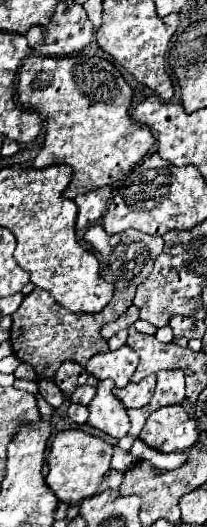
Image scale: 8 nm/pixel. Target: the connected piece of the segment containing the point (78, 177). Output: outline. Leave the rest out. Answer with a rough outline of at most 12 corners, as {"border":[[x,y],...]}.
{"border":[[28,56],[46,116],[32,166],[72,166],[70,200],[140,164],[152,132],[104,58]]}

